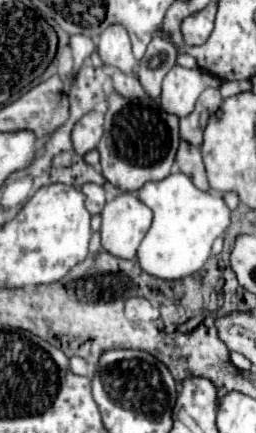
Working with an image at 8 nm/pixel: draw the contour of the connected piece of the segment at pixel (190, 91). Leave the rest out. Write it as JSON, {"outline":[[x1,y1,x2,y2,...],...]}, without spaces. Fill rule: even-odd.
{"outline":[[175,65,163,79,161,107,167,113,185,117,193,111,193,105,205,87,219,87,221,81,203,69,185,69]]}

